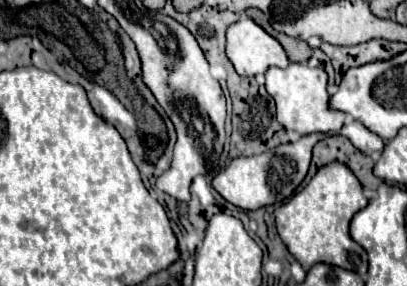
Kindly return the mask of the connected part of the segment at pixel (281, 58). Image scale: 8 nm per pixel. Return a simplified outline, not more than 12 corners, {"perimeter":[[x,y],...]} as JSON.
{"perimeter":[[251,17],[227,29],[227,57],[243,77],[289,59]]}

